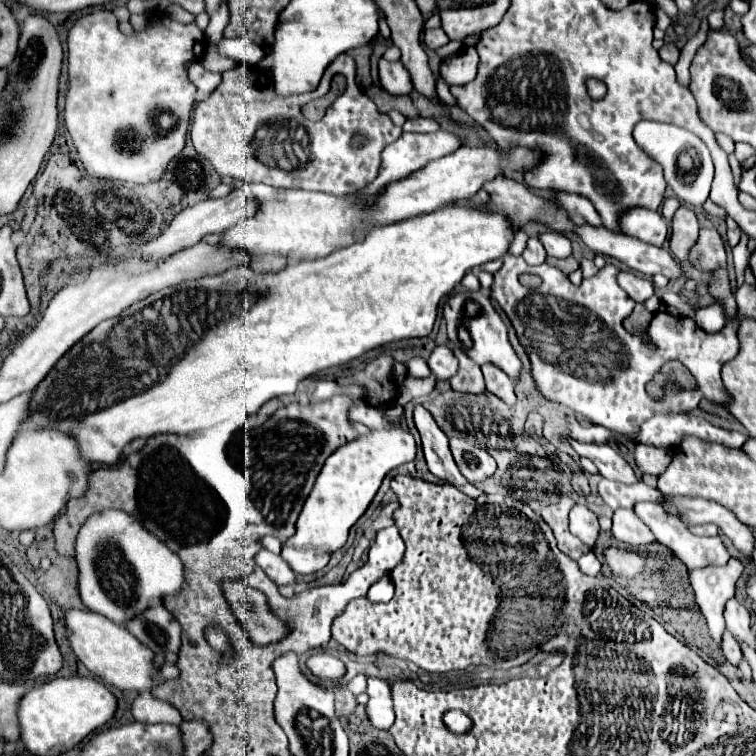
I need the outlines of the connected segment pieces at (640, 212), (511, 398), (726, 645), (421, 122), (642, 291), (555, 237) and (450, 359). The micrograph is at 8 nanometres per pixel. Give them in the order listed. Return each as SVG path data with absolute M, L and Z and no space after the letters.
M635 207L621 217L621 231L649 245L659 245L659 247L667 241L669 235L667 221L663 219L663 215L643 207Z
M483 365L481 367L487 383L487 391L497 395L501 401L513 405L515 403L515 393L513 393L513 381L503 373L501 369L495 369L493 365Z
M727 631L723 633L723 643L721 643L721 647L723 647L725 659L727 659L733 667L739 667L739 661L743 659L743 653L741 653L739 643L737 643L737 641L733 641L733 637L731 637Z
M425 117L407 119L403 125L403 131L411 131L411 133L433 133L437 129L439 129L439 123L435 119L425 119Z
M619 271L617 275L617 283L627 291L627 295L639 303L643 303L645 299L649 299L653 295L653 283L641 275L635 275L635 273L625 273L625 271Z
M547 231L541 237L541 243L547 251L549 257L557 257L557 259L565 259L571 255L571 241L563 235L563 233L555 233L555 231Z
M437 345L435 351L431 353L431 357L427 359L427 363L437 379L451 379L459 367L457 357L453 355L453 351L447 345Z

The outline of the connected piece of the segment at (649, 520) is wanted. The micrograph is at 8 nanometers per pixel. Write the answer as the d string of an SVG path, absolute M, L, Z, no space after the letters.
M641 501L641 503L635 503L633 507L635 515L653 531L655 539L659 543L663 543L665 547L669 547L673 551L675 557L679 557L689 569L697 569L697 567L703 567L703 565L725 565L729 561L729 553L723 545L723 541L719 537L695 537L687 525L683 525L677 517L669 515L663 511L663 507L655 505L655 503L649 503L649 501Z

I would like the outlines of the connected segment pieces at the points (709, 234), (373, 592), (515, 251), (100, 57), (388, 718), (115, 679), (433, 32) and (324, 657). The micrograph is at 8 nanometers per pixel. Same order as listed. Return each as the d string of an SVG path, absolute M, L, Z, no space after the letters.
M701 229L697 245L691 249L691 261L689 265L703 273L713 273L717 269L727 267L727 253L723 239L715 229Z
M383 577L379 579L367 593L367 599L369 601L375 601L375 603L383 603L383 601L389 601L393 597L393 581L391 577Z
M519 231L519 233L515 233L515 239L513 239L513 243L511 243L511 247L509 247L509 253L511 255L515 255L515 257L519 257L521 253L523 253L523 249L525 249L525 245L527 245L527 235L525 235L525 231Z
M95 11L77 19L67 33L69 87L65 95L65 125L85 171L93 177L133 183L159 181L167 163L185 145L189 115L195 105L195 85L187 77L187 61L203 55L205 35L195 23L179 23L163 11L155 11L151 17L143 31L123 35L111 11Z
M377 677L375 681L369 681L367 695L369 695L369 701L365 705L365 713L367 713L371 727L389 729L395 721L395 713L393 713L393 701L391 701L387 681L381 681Z
M67 609L65 611L65 629L69 645L75 657L105 683L115 685L119 689L145 691L157 685L157 671L151 665L153 651L141 645L125 627L115 625L107 617L85 611L85 609Z
M427 29L423 41L425 41L425 45L429 49L439 49L441 45L449 43L449 37L447 37L447 33L443 29Z
M315 653L310 656L307 661L308 668L313 671L313 675L317 675L319 679L323 677L323 681L327 683L341 683L341 679L345 677L345 663L329 653Z

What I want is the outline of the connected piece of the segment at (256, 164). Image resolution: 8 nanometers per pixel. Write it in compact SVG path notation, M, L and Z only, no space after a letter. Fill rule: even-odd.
M347 53L331 61L315 91L287 99L275 95L271 81L265 77L265 73L259 67L253 69L241 63L235 69L225 71L221 85L211 93L211 97L195 105L193 123L191 123L191 139L195 149L199 151L199 155L211 161L211 165L221 177L235 177L245 183L261 181L277 187L307 187L327 193L357 193L359 189L365 189L371 181L375 181L375 177L379 175L379 161L383 149L389 143L397 141L401 133L403 133L401 127L395 127L389 115L379 113L375 103L357 87L355 61ZM337 73L341 73L347 79L345 93L335 99L335 103L327 109L325 117L319 123L305 119L301 107L317 97L323 97L329 91L331 77ZM355 135L363 137L359 145L353 141Z

